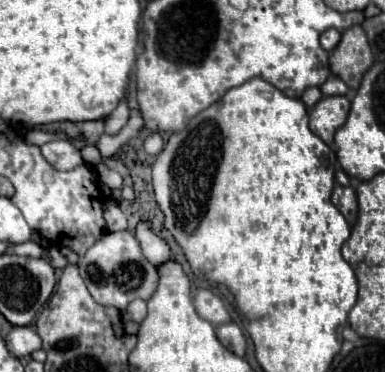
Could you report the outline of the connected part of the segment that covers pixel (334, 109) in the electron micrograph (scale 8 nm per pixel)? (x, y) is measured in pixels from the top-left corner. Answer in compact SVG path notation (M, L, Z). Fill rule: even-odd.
M344 95L322 97L310 111L310 129L328 145L334 141L336 129L346 123L350 111L350 101Z

